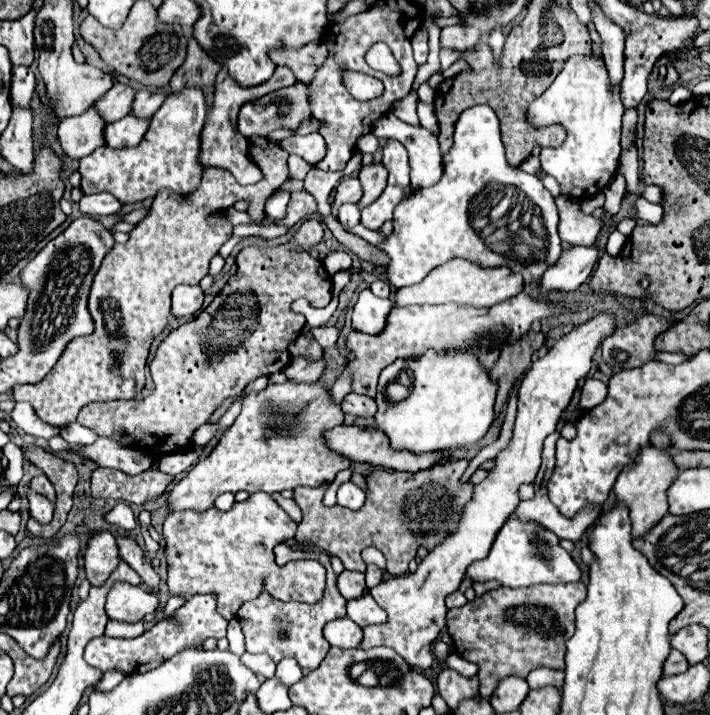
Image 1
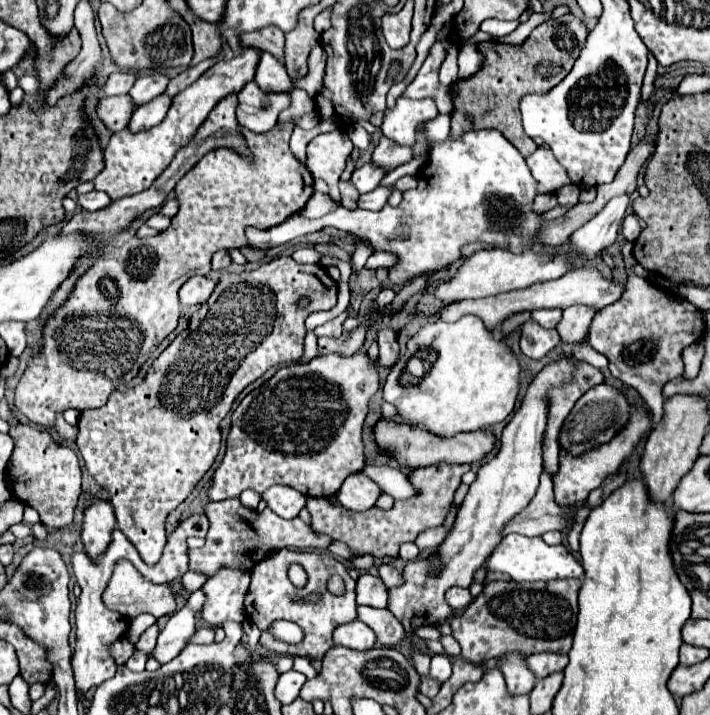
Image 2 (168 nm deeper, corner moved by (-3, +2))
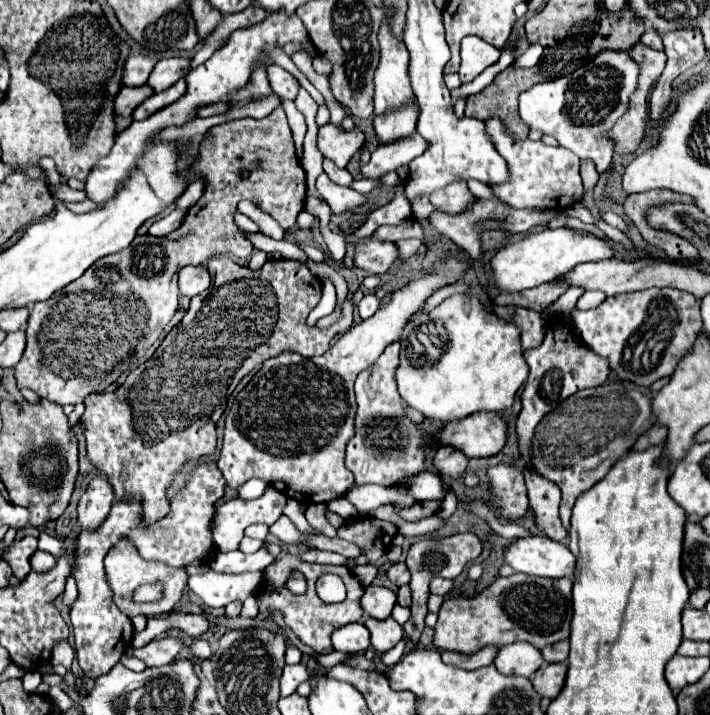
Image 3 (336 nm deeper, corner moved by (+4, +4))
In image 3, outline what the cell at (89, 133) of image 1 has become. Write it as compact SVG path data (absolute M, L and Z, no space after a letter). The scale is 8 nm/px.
M136 86L136 88L120 88L120 92L114 98L114 112L118 116L128 118L136 106L140 106L148 96L152 94L152 90L148 86Z

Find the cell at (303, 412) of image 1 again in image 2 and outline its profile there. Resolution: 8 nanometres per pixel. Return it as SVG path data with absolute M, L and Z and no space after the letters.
M357 350L355 354L351 356L343 356L343 354L325 354L325 356L317 356L313 358L311 362L291 362L291 364L285 364L281 366L263 386L255 388L253 392L249 392L241 402L239 406L235 408L233 412L233 422L231 422L231 432L229 432L229 438L227 438L227 452L225 452L225 458L223 462L219 464L219 468L215 470L215 476L213 476L213 484L209 488L209 498L211 500L227 500L227 498L237 498L243 490L251 488L259 494L263 494L269 486L273 484L283 484L283 486L291 486L295 490L299 490L301 494L305 496L313 496L313 498L329 498L333 494L339 492L341 484L345 482L345 478L349 474L355 474L355 472L361 472L363 466L365 466L365 454L363 454L363 422L365 422L365 416L367 416L367 402L369 398L377 392L379 388L379 374L377 374L377 368L375 368L375 362L369 358L367 350Z

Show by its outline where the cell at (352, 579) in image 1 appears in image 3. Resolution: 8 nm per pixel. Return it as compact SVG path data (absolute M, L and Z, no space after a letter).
M366 586L364 596L360 598L360 604L364 612L372 618L384 620L390 616L394 604L396 604L396 592L386 586Z

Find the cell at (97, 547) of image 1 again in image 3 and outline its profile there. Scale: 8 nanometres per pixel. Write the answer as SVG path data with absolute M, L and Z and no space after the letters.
M94 478L78 502L78 526L82 530L98 528L114 504L112 486L104 478Z

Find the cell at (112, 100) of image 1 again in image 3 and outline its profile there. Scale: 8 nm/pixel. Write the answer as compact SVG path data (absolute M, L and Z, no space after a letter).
M164 58L156 64L152 74L146 80L146 86L150 86L154 92L162 92L170 88L176 80L184 78L188 74L188 58Z

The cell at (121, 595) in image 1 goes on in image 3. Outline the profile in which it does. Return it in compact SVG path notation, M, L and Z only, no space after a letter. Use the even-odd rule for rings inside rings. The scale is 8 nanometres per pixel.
M120 540L106 556L104 560L104 570L106 570L106 580L108 580L108 586L112 588L112 600L114 604L128 616L128 618L134 618L138 614L144 614L144 616L160 616L160 614L168 614L176 602L180 600L182 596L182 590L186 588L186 572L184 568L170 568L166 564L154 564L154 562L146 562L138 556L136 548L128 542L128 540ZM144 584L160 584L162 586L162 598L156 600L156 602L148 602L148 604L138 604L134 602L132 594L136 588L144 586Z

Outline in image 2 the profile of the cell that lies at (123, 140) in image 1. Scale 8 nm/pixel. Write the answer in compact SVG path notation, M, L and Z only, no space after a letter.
M161 94L157 98L153 98L151 102L137 106L133 116L131 116L129 130L131 132L141 132L141 130L149 130L151 126L159 124L165 118L165 114L167 114L167 110L171 106L171 100L173 100L171 96Z

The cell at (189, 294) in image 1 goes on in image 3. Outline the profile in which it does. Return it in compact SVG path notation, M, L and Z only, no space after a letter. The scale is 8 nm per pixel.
M186 266L178 274L178 288L182 296L196 296L210 288L210 274L206 266Z

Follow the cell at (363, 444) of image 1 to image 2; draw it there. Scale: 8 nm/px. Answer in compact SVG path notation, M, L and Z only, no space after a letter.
M385 420L379 422L379 426L373 428L371 434L373 442L379 442L379 446L395 446L399 450L397 462L401 466L411 466L411 468L423 468L435 462L449 462L449 464L471 464L483 460L495 446L495 436L489 430L477 430L477 432L463 432L455 436L437 436L425 428L411 426L411 424L401 424L395 420Z

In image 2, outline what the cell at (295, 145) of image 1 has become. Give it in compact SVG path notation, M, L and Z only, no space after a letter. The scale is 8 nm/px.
M341 130L319 134L307 146L307 168L313 176L323 178L329 186L329 198L341 204L341 194L337 188L339 176L345 170L347 158L353 152L353 142Z

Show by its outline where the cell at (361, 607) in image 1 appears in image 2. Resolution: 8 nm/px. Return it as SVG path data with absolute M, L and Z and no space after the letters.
M359 606L357 612L359 612L359 620L365 622L377 634L379 646L393 648L399 642L403 642L403 638L407 636L407 630L403 628L403 624L389 610L375 610L369 606Z

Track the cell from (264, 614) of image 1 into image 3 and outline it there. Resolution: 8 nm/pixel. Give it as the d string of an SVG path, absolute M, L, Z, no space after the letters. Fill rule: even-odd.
M284 554L282 558L276 560L276 564L270 564L268 568L262 570L262 578L264 578L264 588L256 594L258 596L258 610L260 614L266 614L266 622L272 622L274 620L274 612L280 612L284 616L284 622L286 626L294 632L294 636L306 644L308 648L312 648L316 654L326 654L328 650L332 652L332 642L330 642L330 634L344 626L344 624L350 624L350 622L360 622L364 610L360 608L360 596L364 592L364 588L360 586L360 582L352 576L352 572L346 568L346 566L322 566L322 564L308 564L308 562L302 562L298 554ZM296 568L300 570L304 576L306 576L306 582L308 582L308 590L304 596L294 596L292 592L288 592L284 588L284 582L288 578L288 572ZM324 572L332 572L332 574L340 574L344 584L346 584L346 590L348 590L348 596L344 602L340 604L324 604L316 590L314 590L314 584L318 580L318 576L322 576ZM270 586L274 586L274 590L268 590Z

